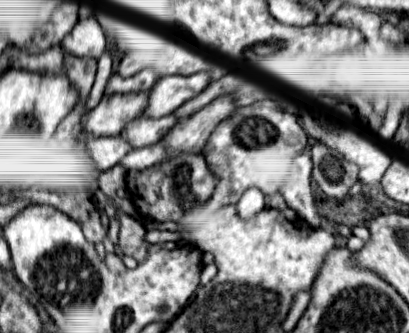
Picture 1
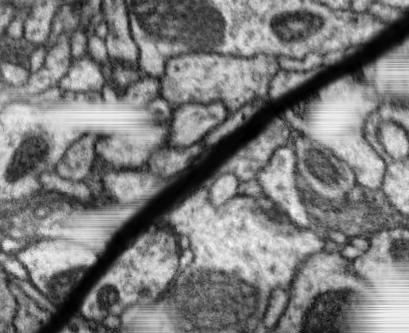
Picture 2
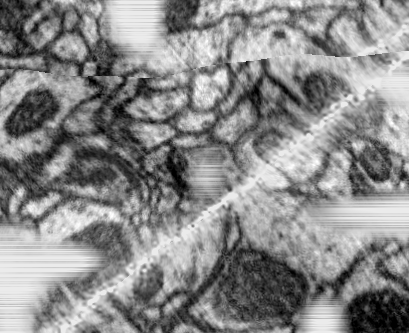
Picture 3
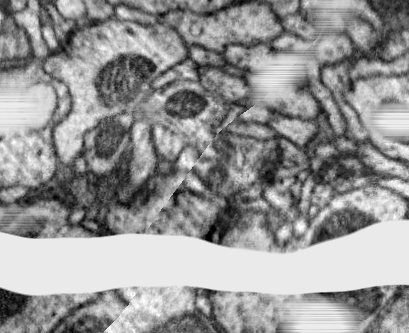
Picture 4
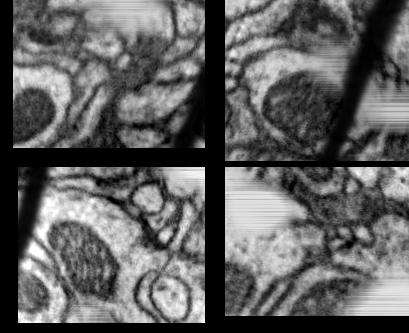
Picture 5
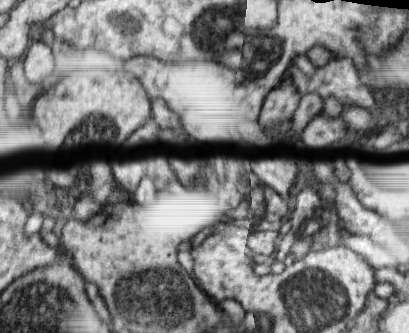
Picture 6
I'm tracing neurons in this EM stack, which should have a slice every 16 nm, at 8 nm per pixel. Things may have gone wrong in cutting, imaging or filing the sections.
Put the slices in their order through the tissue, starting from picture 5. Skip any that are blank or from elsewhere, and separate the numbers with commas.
5, 6, 4, 3, 1, 2

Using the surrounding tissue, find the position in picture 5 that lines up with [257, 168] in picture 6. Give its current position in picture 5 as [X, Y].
[157, 139]

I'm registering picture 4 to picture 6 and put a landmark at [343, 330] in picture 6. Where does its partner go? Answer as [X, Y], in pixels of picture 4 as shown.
[376, 320]

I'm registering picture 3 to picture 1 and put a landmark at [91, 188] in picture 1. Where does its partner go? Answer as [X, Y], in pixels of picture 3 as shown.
[132, 168]

